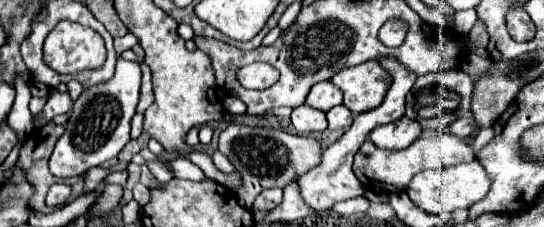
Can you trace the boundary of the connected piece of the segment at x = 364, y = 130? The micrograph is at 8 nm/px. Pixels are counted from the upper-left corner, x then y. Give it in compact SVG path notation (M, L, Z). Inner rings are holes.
M379 59L379 63L391 71L391 77L393 77L393 85L385 97L385 101L377 107L377 109L371 109L367 113L361 113L355 117L353 125L335 141L327 147L327 151L323 153L321 157L321 163L319 167L313 167L309 173L305 173L303 177L299 177L299 187L301 187L301 195L305 199L305 203L313 209L329 209L333 207L335 203L339 201L347 201L351 197L359 197L363 195L363 185L359 183L359 179L353 175L351 171L351 165L353 165L353 157L355 153L361 149L361 145L369 139L369 133L379 127L379 125L385 125L385 123L391 123L391 121L397 121L399 117L405 115L405 95L407 91L413 87L415 83L415 75L411 75L405 67L399 67L399 63L395 63L395 59Z

